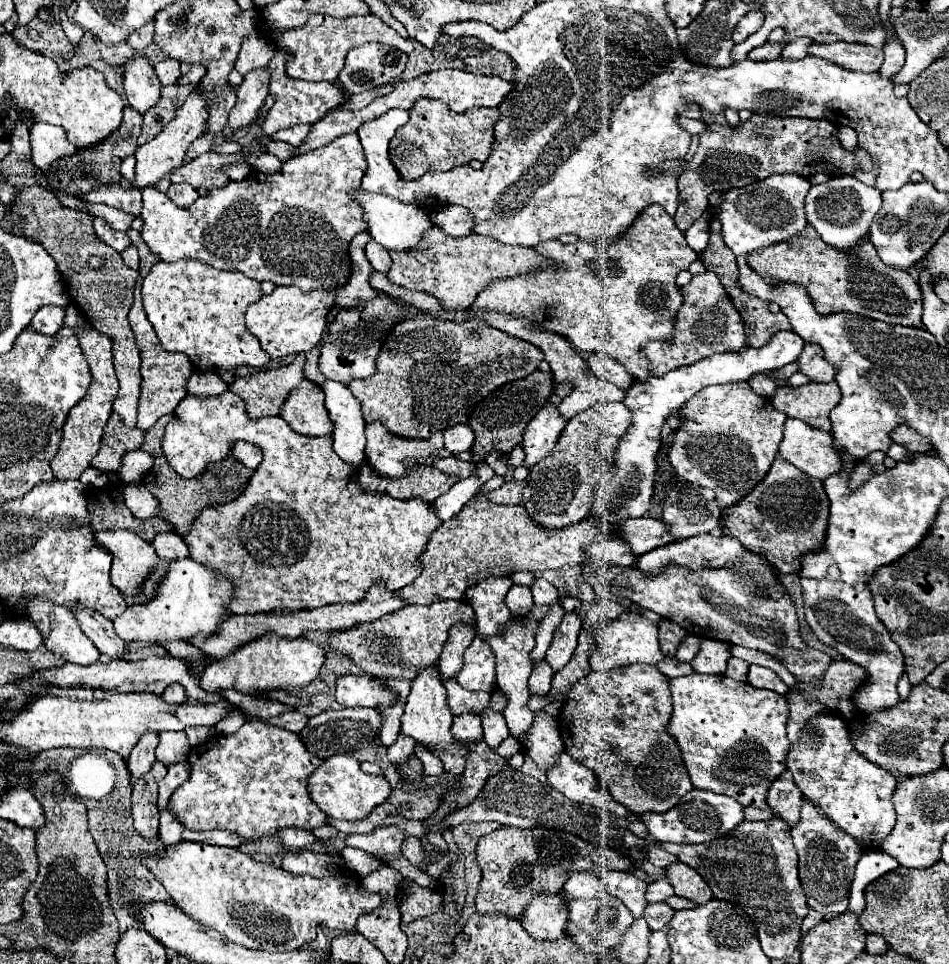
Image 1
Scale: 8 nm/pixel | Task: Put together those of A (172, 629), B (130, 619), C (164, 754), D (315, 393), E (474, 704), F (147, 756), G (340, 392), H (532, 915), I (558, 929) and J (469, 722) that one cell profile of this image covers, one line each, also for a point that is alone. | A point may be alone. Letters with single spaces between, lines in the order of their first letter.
A B
C
D
E
F
G
H I
J

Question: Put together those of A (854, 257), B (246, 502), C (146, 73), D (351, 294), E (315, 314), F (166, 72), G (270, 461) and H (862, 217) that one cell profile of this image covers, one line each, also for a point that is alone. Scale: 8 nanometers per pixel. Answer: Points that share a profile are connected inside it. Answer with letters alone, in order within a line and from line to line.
A
B G
C
D
E
F
H

